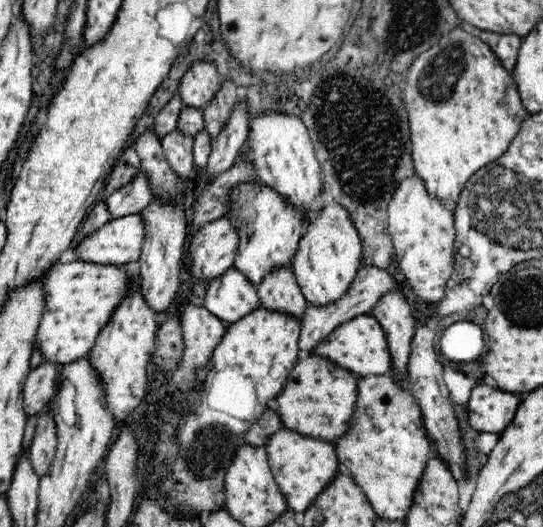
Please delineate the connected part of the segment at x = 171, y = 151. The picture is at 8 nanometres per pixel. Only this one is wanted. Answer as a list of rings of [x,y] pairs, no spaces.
[[[178,128],[169,132],[162,141],[163,151],[172,170],[181,178],[187,180],[193,170],[194,140],[183,134]]]

